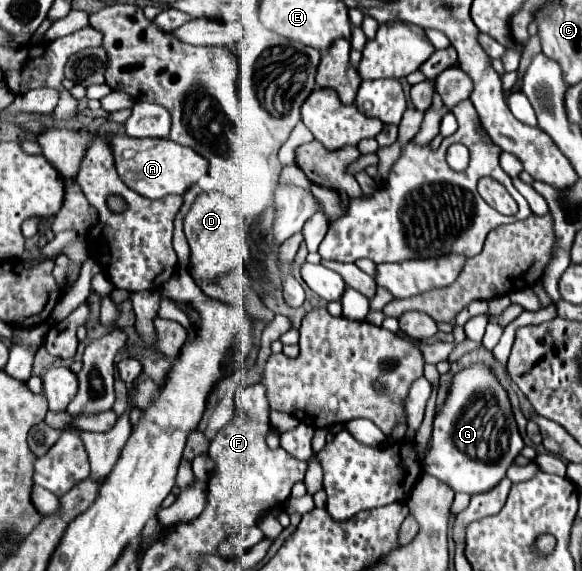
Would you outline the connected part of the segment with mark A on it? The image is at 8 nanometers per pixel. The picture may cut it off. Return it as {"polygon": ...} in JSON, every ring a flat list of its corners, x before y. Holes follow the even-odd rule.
{"polygon":[[168,132,168,138,130,138,130,136,116,136,116,138,112,140,112,150,114,150,114,158,116,158,116,170,118,170,118,176,120,176,120,180,122,180,122,182,124,182,124,184,126,184,128,188,134,188,134,190,136,190,138,194,142,194,142,196,146,196,146,198,164,198,164,196,168,196,168,194,184,194,184,192,186,192,186,190,188,190,190,186,194,186,194,184,196,184,196,182,198,182,198,180,200,180,200,178,202,178,202,176,204,176,204,174,208,172,208,162,206,162,206,160,204,160,204,158,202,158,200,154,196,154,194,150,190,150,190,148,184,148,184,146,180,146,180,144,176,144,176,142,172,142,172,140,170,140,169,138,169,132],[122,152,134,152,134,156,132,156,132,158,124,158,124,156,122,156]]}

